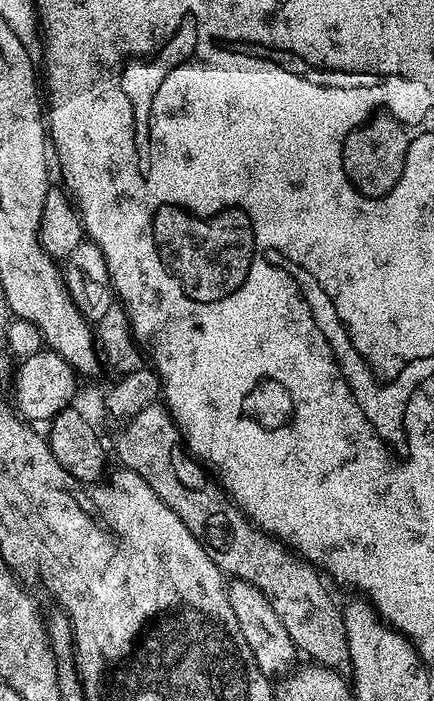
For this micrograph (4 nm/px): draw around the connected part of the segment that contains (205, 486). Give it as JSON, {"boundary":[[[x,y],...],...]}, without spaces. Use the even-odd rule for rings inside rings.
{"boundary":[[[160,402],[152,403],[121,428],[124,429],[116,440],[116,456],[121,460],[119,463],[138,474],[138,478],[142,478],[146,486],[150,486],[150,490],[154,490],[154,494],[158,494],[158,498],[162,498],[162,502],[166,502],[166,506],[170,506],[170,510],[174,510],[174,514],[178,514],[178,518],[186,522],[186,530],[190,530],[190,534],[198,538],[200,545],[208,551],[210,558],[220,567],[225,577],[245,580],[265,595],[281,618],[282,625],[286,626],[297,653],[304,655],[305,652],[312,659],[309,661],[315,662],[321,668],[347,669],[350,665],[350,642],[346,642],[344,613],[341,605],[336,605],[335,598],[328,593],[328,588],[324,585],[325,577],[307,560],[301,560],[293,549],[260,531],[245,516],[244,511],[229,500],[227,492],[209,475],[205,465],[190,455],[181,430],[167,407]]]}

